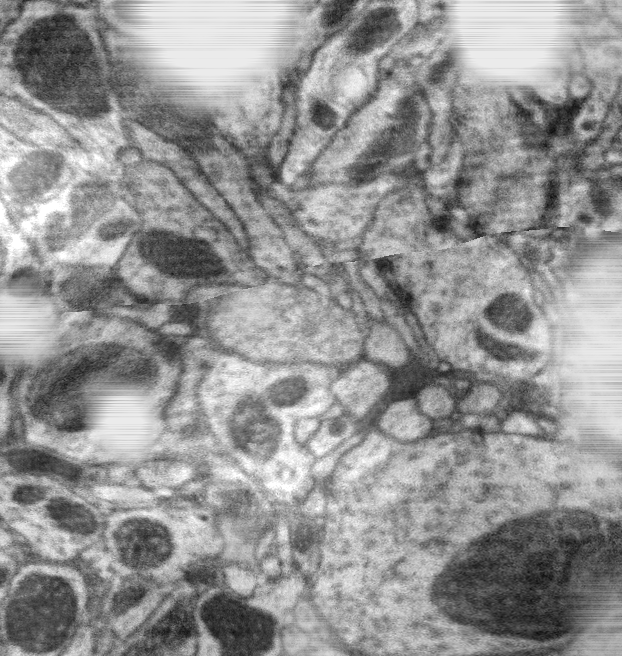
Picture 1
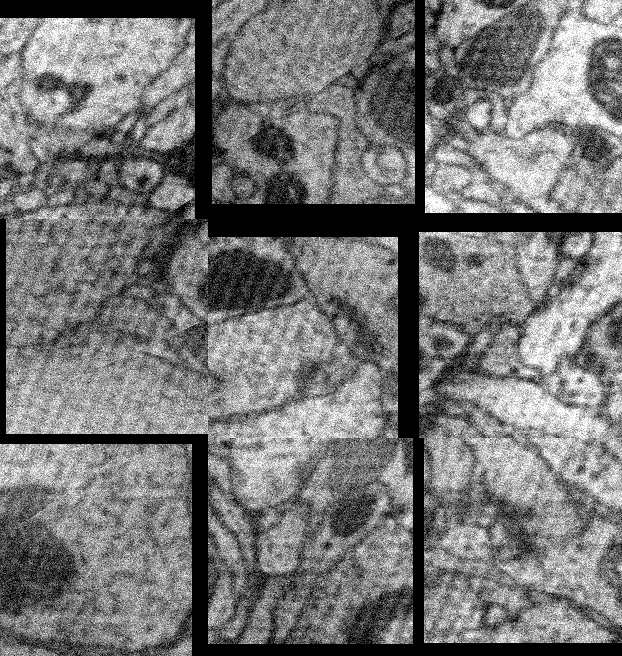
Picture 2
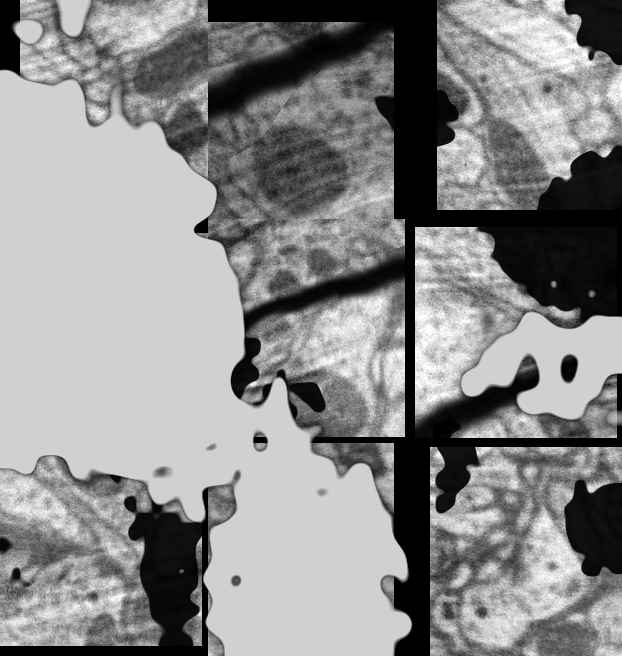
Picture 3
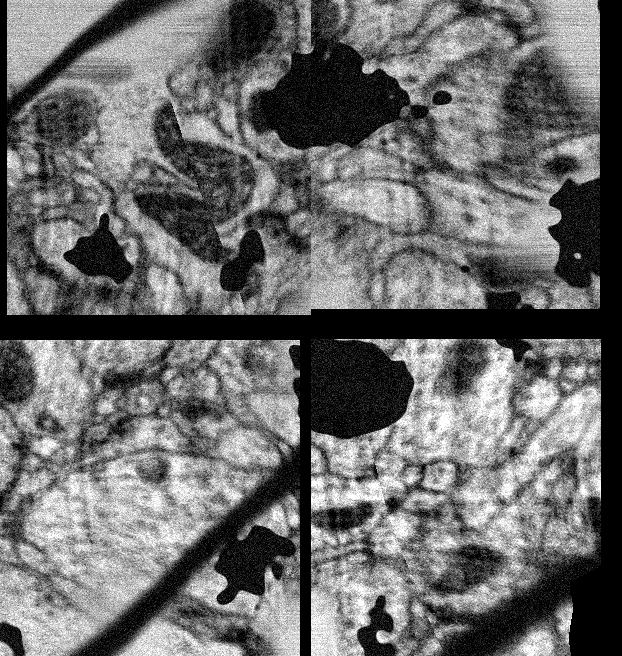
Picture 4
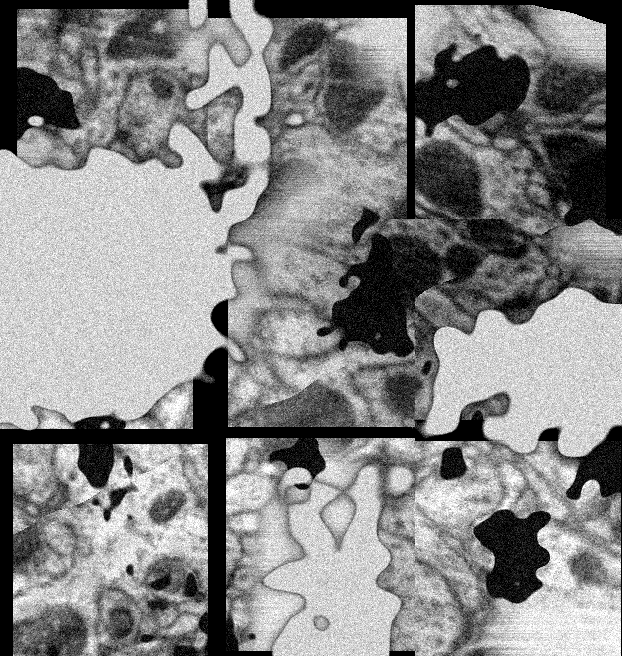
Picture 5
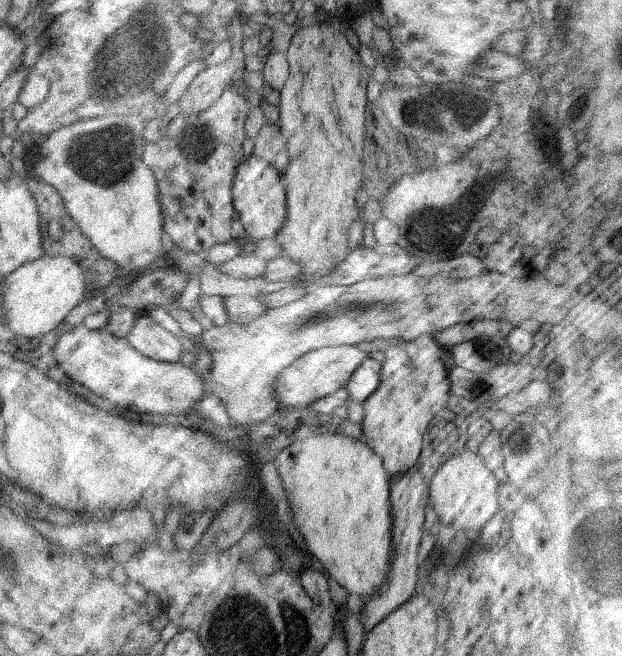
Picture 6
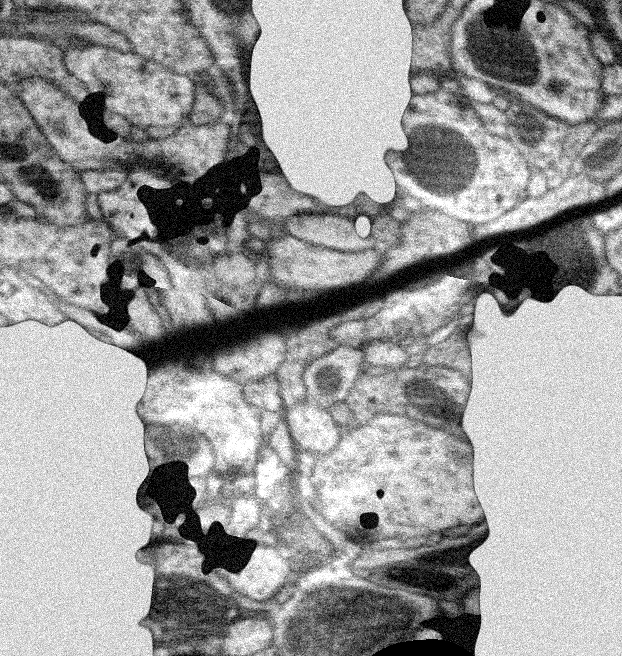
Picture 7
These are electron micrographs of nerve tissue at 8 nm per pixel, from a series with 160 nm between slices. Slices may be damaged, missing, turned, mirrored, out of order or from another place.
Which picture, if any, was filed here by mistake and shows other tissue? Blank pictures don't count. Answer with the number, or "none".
6

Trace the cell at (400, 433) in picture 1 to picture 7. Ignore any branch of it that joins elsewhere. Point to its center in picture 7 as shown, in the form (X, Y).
(311, 428)

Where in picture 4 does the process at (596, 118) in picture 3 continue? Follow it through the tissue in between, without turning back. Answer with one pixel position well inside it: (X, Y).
(500, 271)

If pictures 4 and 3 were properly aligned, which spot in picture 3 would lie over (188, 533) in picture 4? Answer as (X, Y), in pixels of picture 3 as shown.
(356, 140)

